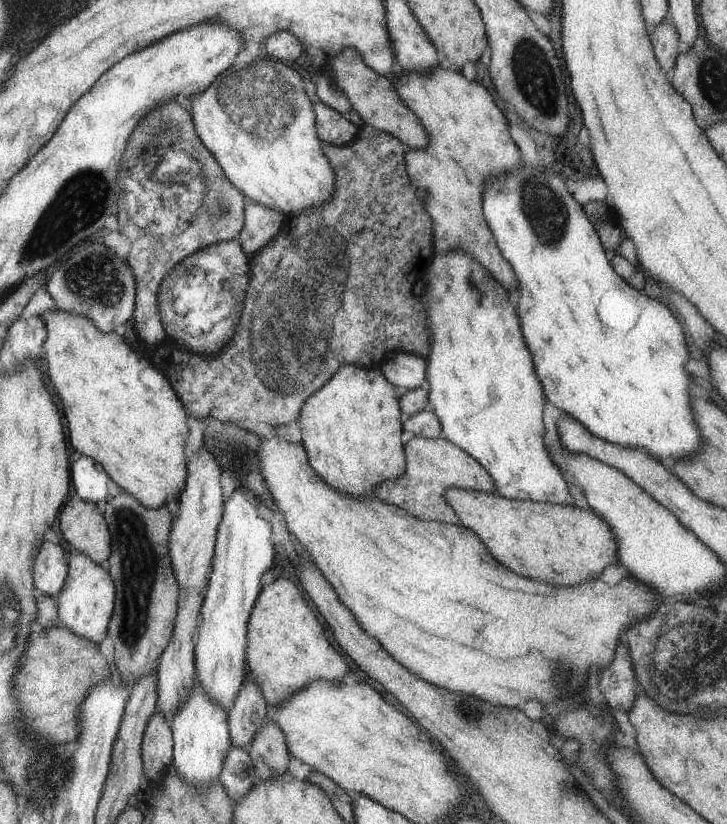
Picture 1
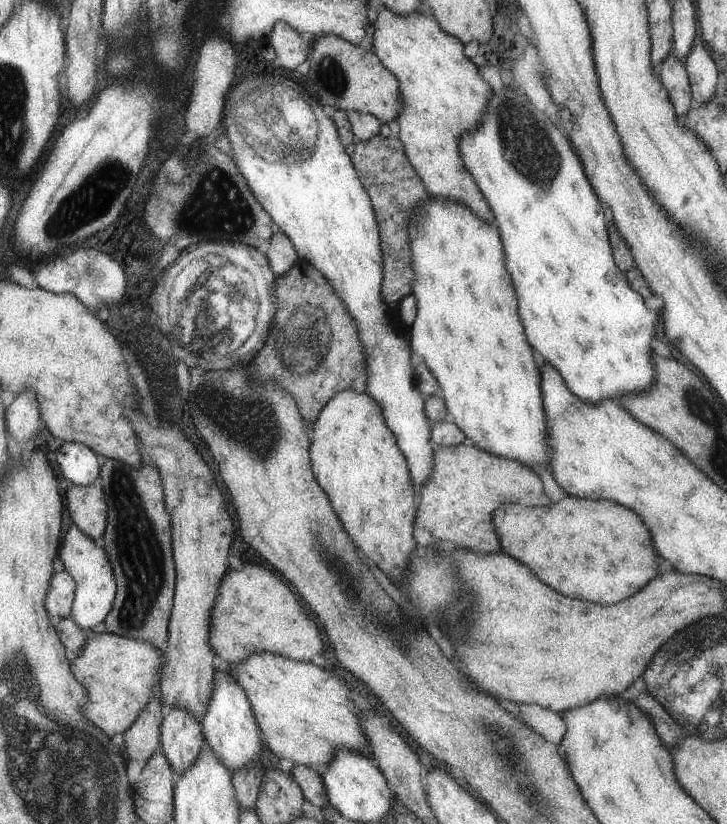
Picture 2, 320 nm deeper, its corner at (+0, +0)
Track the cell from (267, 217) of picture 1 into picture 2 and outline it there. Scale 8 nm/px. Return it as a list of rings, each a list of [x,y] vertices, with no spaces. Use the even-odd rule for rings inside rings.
[[[274,229],[269,244],[263,249],[269,259],[273,273],[278,277],[285,275],[300,260],[292,241],[280,230]]]

